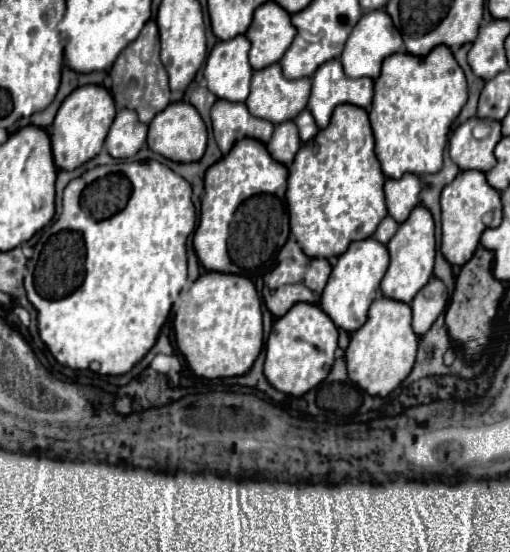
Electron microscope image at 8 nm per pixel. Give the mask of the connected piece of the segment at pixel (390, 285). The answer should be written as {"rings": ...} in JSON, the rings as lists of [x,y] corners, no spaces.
{"rings":[[[417,205],[411,211],[409,219],[399,225],[395,237],[387,243],[387,249],[391,255],[391,263],[389,263],[389,269],[383,277],[383,281],[381,281],[381,291],[389,299],[411,303],[413,297],[419,293],[419,289],[425,287],[433,275],[435,229],[433,229],[433,217],[431,217],[429,209],[425,209],[423,205]]]}

